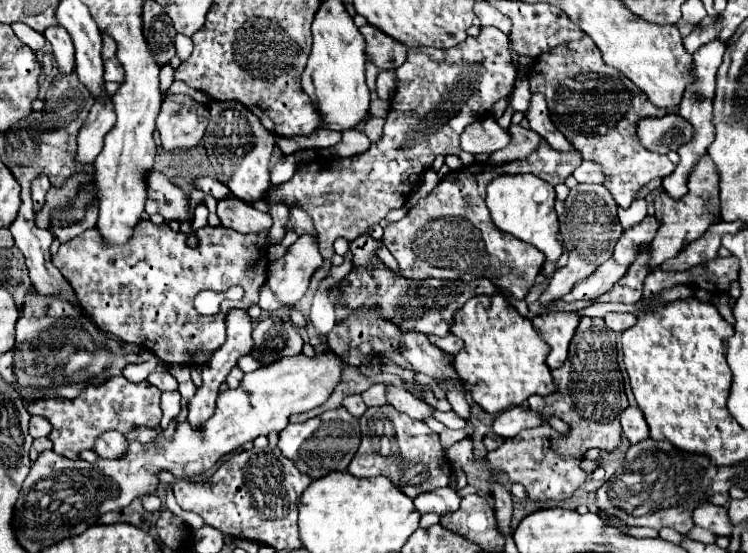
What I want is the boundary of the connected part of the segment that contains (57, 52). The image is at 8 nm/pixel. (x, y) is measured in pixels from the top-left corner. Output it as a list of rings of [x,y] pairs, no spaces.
[[[54,25],[44,31],[44,37],[52,45],[52,53],[60,73],[70,73],[74,69],[74,45],[70,39],[70,33],[62,25]]]

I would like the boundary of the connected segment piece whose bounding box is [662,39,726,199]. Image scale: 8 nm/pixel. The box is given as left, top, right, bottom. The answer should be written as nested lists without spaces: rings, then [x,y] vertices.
[[[716,39],[716,41],[710,41],[706,45],[702,45],[702,49],[698,49],[694,53],[694,83],[690,83],[690,91],[686,91],[686,99],[682,99],[680,103],[680,115],[690,121],[694,125],[694,139],[692,143],[688,145],[682,145],[678,149],[678,155],[680,155],[680,163],[676,165],[674,173],[664,177],[664,189],[670,193],[670,197],[682,197],[688,189],[686,189],[686,177],[692,169],[692,165],[706,153],[708,145],[714,141],[714,123],[712,123],[712,113],[714,113],[714,91],[716,91],[716,73],[718,73],[718,67],[722,65],[722,57],[724,57],[724,51],[726,51],[726,43],[722,43],[722,39]]]

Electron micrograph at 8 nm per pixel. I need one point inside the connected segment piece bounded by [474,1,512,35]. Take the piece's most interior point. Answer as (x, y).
(489, 17)

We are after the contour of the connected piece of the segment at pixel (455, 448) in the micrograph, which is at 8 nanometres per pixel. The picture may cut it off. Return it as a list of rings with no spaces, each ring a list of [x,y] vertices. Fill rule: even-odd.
[[[458,441],[458,443],[454,443],[452,447],[448,447],[448,449],[444,449],[444,455],[446,455],[446,459],[452,464],[458,464],[458,466],[464,467],[466,463],[474,463],[474,457],[468,453],[470,451],[470,441]]]

